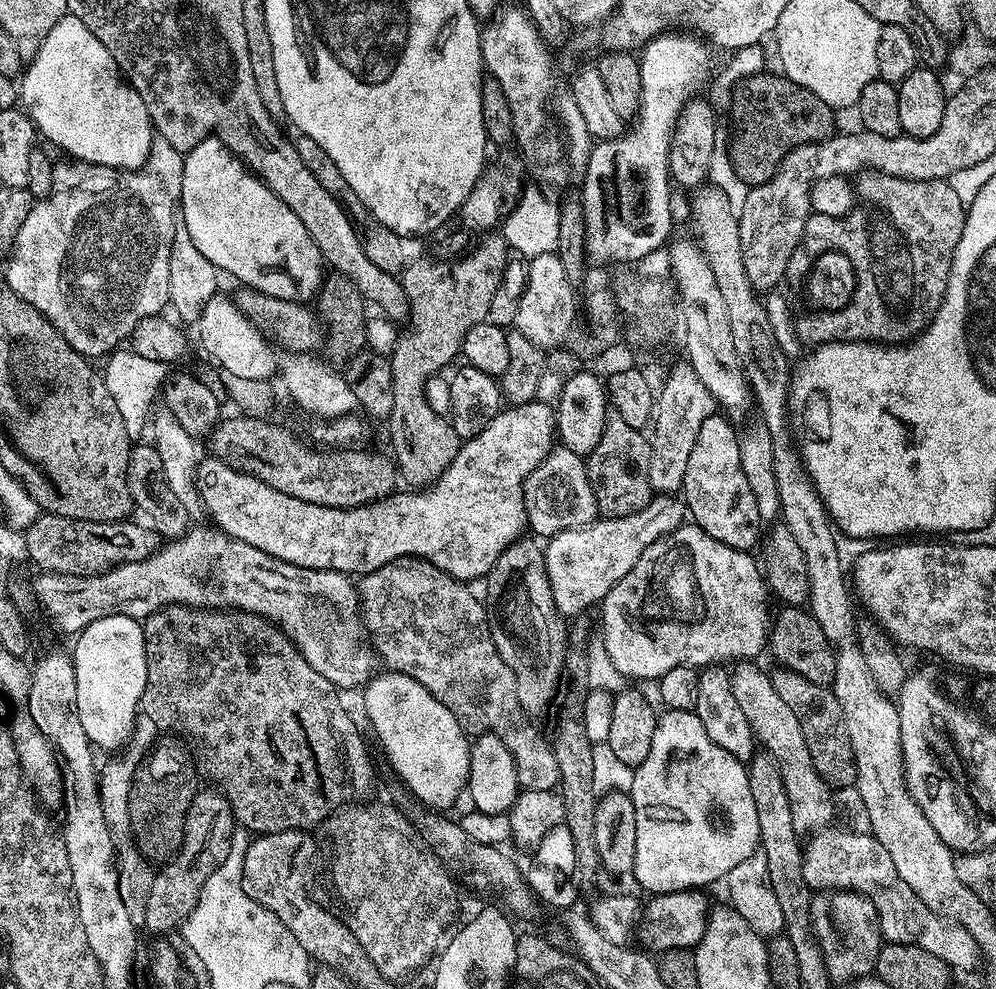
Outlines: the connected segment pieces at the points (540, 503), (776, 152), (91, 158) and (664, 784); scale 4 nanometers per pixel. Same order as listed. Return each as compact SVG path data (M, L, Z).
M563 446L553 447L524 482L524 509L527 527L533 528L531 531L540 538L551 538L562 530L581 528L597 519L594 490L590 486L585 457Z
M763 72L743 81L736 89L736 138L730 144L733 168L745 186L764 184L780 168L780 163L798 146L829 140L837 131L837 113L822 102L818 94L810 94L806 86L798 86L783 74Z
M74 15L62 17L27 61L18 80L18 100L36 125L37 133L43 139L45 136L54 147L61 148L65 157L117 170L135 170L141 168L152 153L154 129L146 102L142 102L132 85L121 76L119 66L110 58L110 50L106 50Z
M664 710L659 713L654 730L654 742L650 745L650 754L646 754L646 762L642 762L634 769L634 782L630 793L634 802L634 818L638 830L636 843L636 866L634 877L648 894L662 892L681 892L687 888L693 890L707 889L707 884L715 880L723 881L740 862L746 862L760 847L760 831L758 830L758 810L754 810L754 797L750 794L750 778L745 761L734 758L734 754L726 754L722 746L718 746L706 734L702 722L696 717L695 711L683 712L682 710Z

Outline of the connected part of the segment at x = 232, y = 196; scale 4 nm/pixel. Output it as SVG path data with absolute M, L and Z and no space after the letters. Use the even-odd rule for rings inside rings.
M216 135L207 136L206 139L200 140L198 146L194 146L189 152L184 153L184 169L182 170L182 194L178 205L179 215L186 218L186 230L190 230L190 238L194 238L194 246L198 246L199 252L206 258L210 258L210 262L221 273L233 276L245 288L252 288L256 292L262 294L270 294L274 298L282 298L283 300L299 300L308 302L319 293L320 281L326 275L326 265L324 257L320 255L318 246L314 246L314 238L310 238L310 234L306 230L306 226L302 226L302 222L298 222L298 216L279 198L277 198L260 177L255 176L253 172L248 171L248 167L244 165L242 160L236 157L231 150L223 144Z

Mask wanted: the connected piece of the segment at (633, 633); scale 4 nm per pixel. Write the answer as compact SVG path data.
M688 522L679 528L675 528L668 536L664 536L658 542L654 542L634 562L630 574L622 578L613 588L604 595L602 607L599 609L600 620L604 623L604 652L608 655L608 660L612 663L612 668L620 676L629 676L629 681L640 682L636 680L659 681L660 677L666 674L666 670L674 670L674 666L691 664L693 666L707 666L709 664L724 664L728 660L748 660L751 656L756 656L760 651L765 651L766 645L770 640L770 612L764 602L764 592L766 596L766 580L762 575L762 568L756 565L756 560L748 552L739 552L737 548L726 546L710 534L697 528L695 524Z

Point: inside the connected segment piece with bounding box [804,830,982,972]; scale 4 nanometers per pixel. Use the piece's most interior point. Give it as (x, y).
(856, 861)

